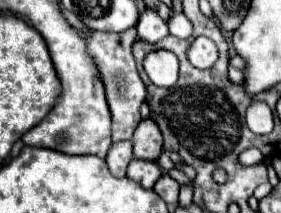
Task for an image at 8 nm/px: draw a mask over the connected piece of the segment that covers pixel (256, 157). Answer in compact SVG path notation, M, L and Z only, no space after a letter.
M247 148L239 154L239 162L243 166L253 166L253 164L259 164L261 160L263 160L263 154L257 148Z

